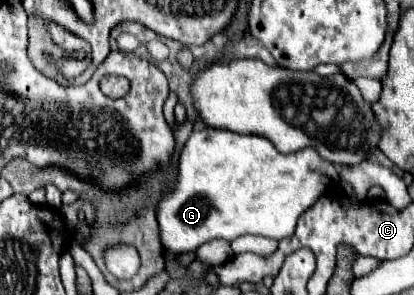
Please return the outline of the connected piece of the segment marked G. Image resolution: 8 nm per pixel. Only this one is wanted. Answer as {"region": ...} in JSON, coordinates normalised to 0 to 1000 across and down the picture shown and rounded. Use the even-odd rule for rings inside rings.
{"region":[[[505,427],[466,441],[432,522],[428,569],[432,576],[418,624],[394,644],[379,692],[384,814],[389,834],[413,854],[466,854],[476,834],[519,807],[563,820],[587,793],[640,800],[659,814],[703,807],[703,793],[713,793],[717,739],[761,692],[795,624],[814,631],[819,617],[814,569],[800,549],[785,549],[756,502],[732,502],[713,522],[679,522],[635,461],[568,454],[558,441]]]}

